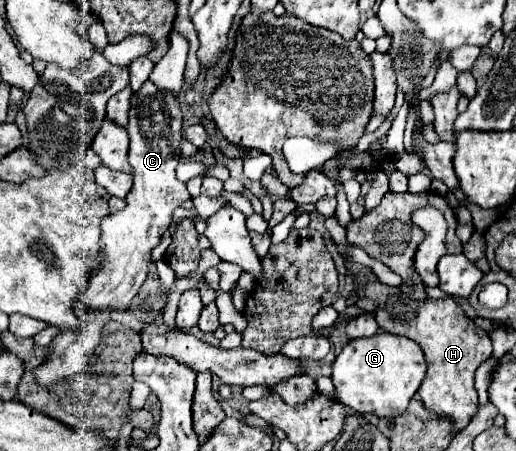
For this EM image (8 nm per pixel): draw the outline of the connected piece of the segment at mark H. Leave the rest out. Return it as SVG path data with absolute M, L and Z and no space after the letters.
M368 281L366 287L360 287L360 293L364 297L368 297L370 301L376 303L376 311L374 311L374 317L376 317L376 323L382 331L388 331L388 333L396 333L396 335L404 335L412 341L416 341L424 355L426 355L426 377L418 389L418 395L422 399L422 403L440 413L440 415L446 415L454 421L454 429L460 431L468 425L468 421L472 419L472 415L478 411L478 395L476 395L476 389L474 389L474 371L486 361L490 359L492 355L492 341L490 341L490 335L482 329L476 327L476 323L466 317L464 309L456 303L454 297L444 297L444 299L424 299L424 301L414 301L408 293L402 293L398 287L392 287L392 285L386 285L382 281Z

